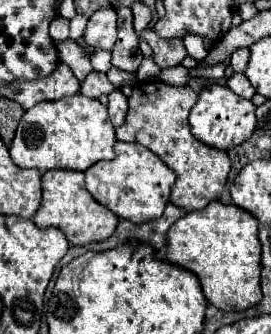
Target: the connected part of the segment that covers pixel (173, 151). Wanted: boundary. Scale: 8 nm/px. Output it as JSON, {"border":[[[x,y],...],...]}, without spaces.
{"border":[[[158,79],[138,83],[128,97],[126,121],[116,129],[118,141],[132,141],[148,147],[176,173],[170,201],[186,211],[204,209],[210,201],[218,199],[230,173],[230,159],[226,151],[204,145],[190,133],[188,113],[196,103],[196,97],[198,95],[190,87],[174,87]]]}

